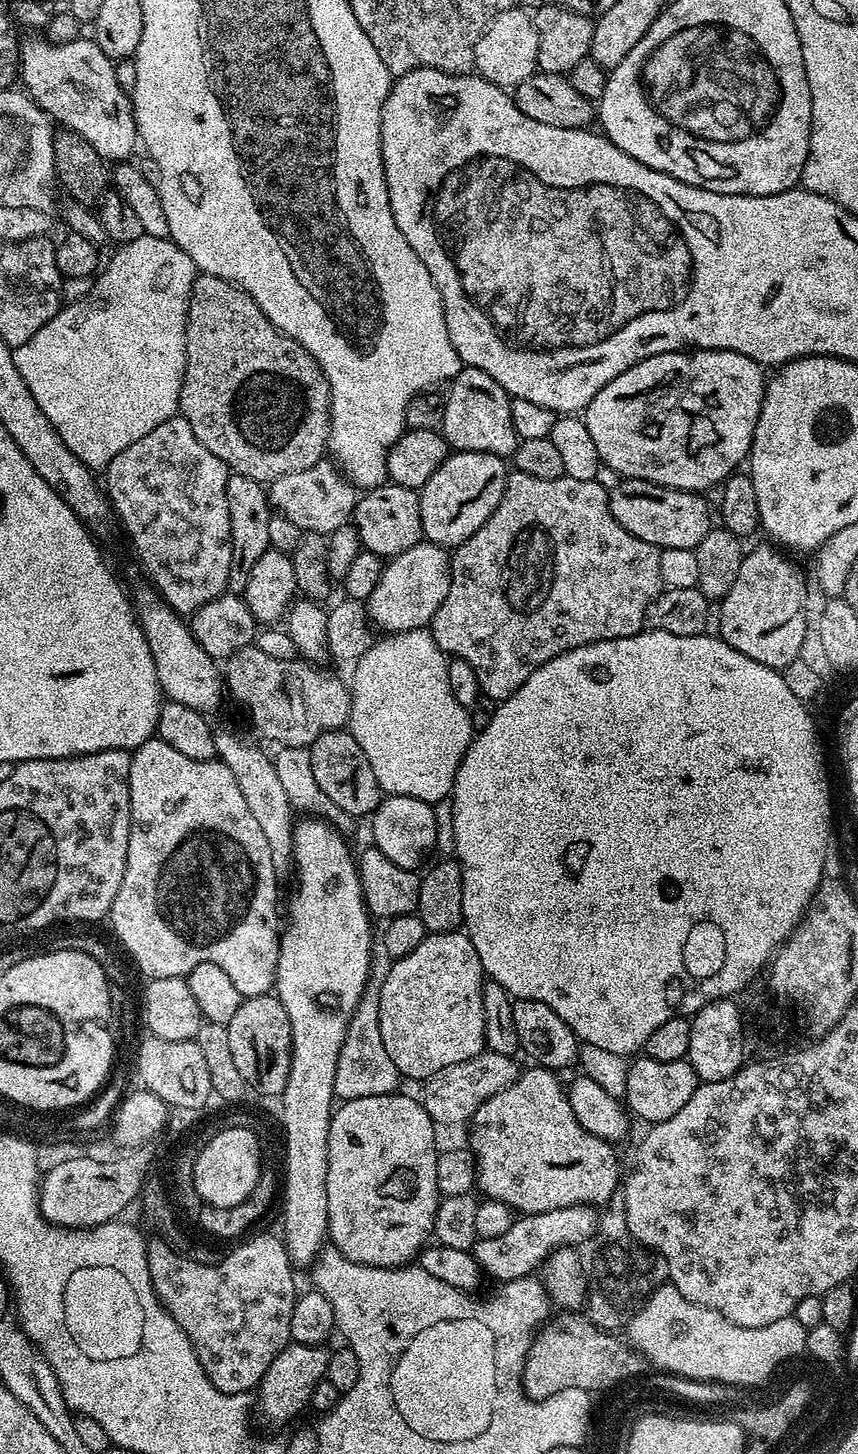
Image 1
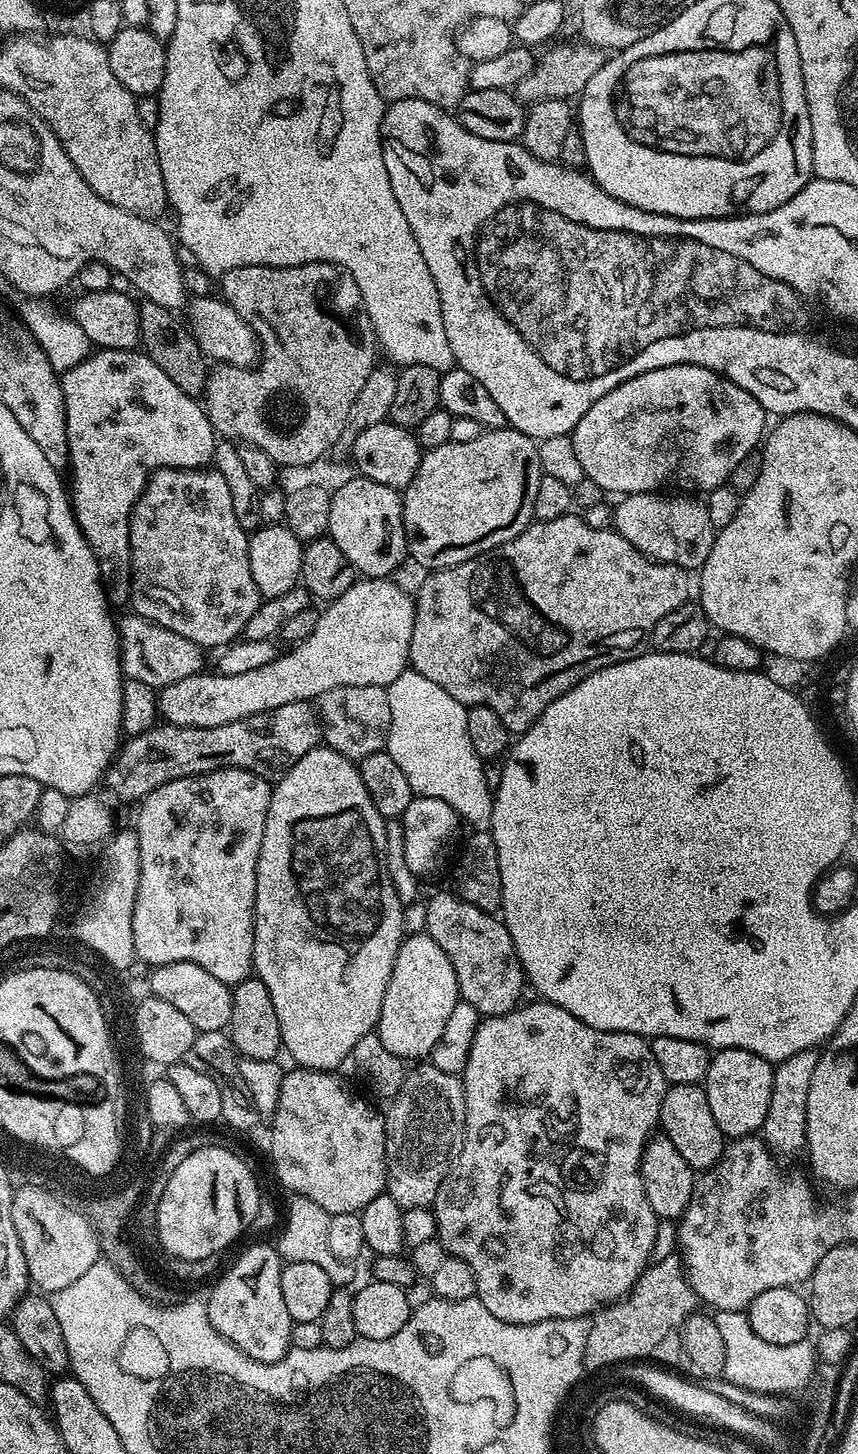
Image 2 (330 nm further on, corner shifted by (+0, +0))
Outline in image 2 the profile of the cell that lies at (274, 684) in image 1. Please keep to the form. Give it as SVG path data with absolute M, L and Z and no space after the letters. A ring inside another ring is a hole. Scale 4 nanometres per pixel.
M383 684L338 686L324 692L318 698L318 715L323 743L353 762L381 751L385 747L392 725L390 698L387 687Z

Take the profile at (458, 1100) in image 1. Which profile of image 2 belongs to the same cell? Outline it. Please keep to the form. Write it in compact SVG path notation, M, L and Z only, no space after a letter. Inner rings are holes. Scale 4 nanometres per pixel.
M431 1062L407 1073L383 1117L386 1142L386 1192L401 1209L431 1205L454 1158L462 1150L466 1126L466 1094L460 1076L446 1074Z

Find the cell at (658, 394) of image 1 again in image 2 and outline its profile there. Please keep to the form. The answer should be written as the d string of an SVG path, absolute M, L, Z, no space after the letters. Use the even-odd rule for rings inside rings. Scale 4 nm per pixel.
M675 364L674 366L655 368L649 372L638 374L634 378L624 380L618 386L614 386L614 390L602 394L602 398L598 398L598 402L594 402L594 406L590 406L590 410L586 410L586 414L582 414L582 418L576 423L570 435L574 442L574 451L578 454L579 460L582 461L582 470L585 477L589 481L593 480L598 487L605 488L608 492L620 492L619 494L656 492L657 490L667 489L664 488L667 484L677 484L680 487L677 489L701 488L701 493L707 494L714 488L727 485L734 466L738 466L738 462L742 462L742 458L751 456L757 451L758 445L766 436L764 419L766 419L764 407L750 393L742 390L742 386L738 386L727 376L712 372L708 368L703 368L697 364Z

